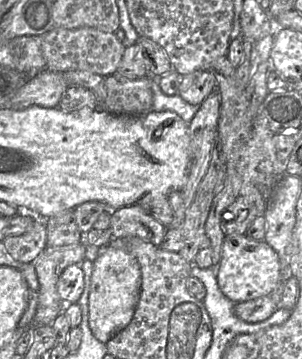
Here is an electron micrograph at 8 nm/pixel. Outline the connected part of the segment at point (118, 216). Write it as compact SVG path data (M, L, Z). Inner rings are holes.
M139 205L111 210L112 239L136 237L159 246L167 228Z

